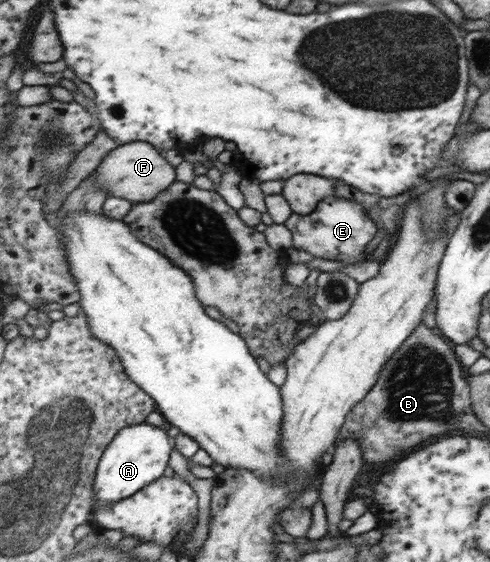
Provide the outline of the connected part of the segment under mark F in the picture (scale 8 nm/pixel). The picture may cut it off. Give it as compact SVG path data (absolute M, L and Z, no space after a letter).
M144 141L121 144L104 158L95 173L95 187L99 191L134 203L149 203L155 200L177 181L175 167L165 159L164 153L152 143Z

